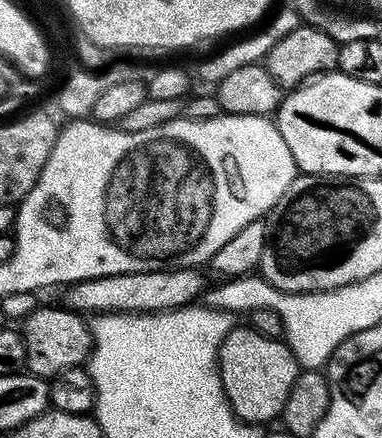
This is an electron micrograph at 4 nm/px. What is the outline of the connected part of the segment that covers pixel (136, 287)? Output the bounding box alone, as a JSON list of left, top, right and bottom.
[63,268,206,314]

